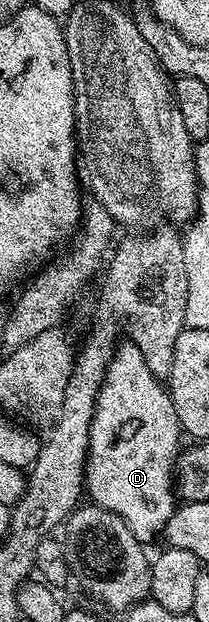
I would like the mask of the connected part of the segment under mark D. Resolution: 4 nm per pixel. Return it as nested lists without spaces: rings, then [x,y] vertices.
[[[124,344],[114,348],[105,369],[105,380],[97,392],[97,406],[89,432],[89,454],[85,456],[84,492],[92,504],[102,505],[122,517],[135,539],[149,543],[152,537],[160,538],[164,534],[165,524],[175,510],[175,466],[182,448],[183,430],[162,378],[151,371],[139,347]]]

